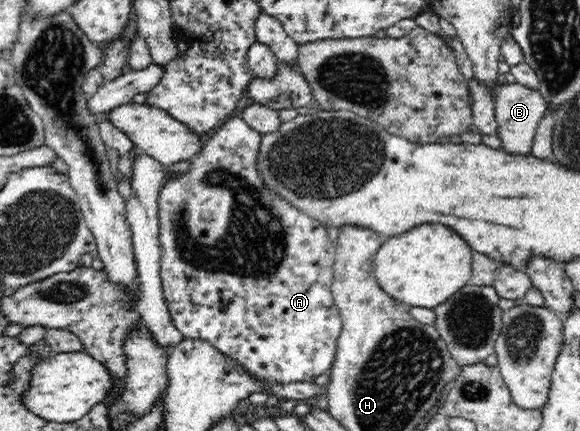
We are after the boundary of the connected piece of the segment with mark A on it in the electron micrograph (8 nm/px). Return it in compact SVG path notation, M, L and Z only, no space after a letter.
M229 117L226 122L201 148L201 152L192 158L191 166L185 173L174 175L166 184L163 184L158 196L159 212L159 239L161 246L160 274L163 293L169 308L173 323L186 339L200 339L210 343L214 349L238 363L262 383L262 392L272 396L272 385L289 385L295 382L314 382L314 378L324 373L330 373L335 359L337 338L340 336L343 324L339 310L333 301L332 284L334 281L334 265L336 260L335 241L328 237L326 226L300 212L276 194L263 180L259 171L260 146L262 134L254 130L243 117Z

